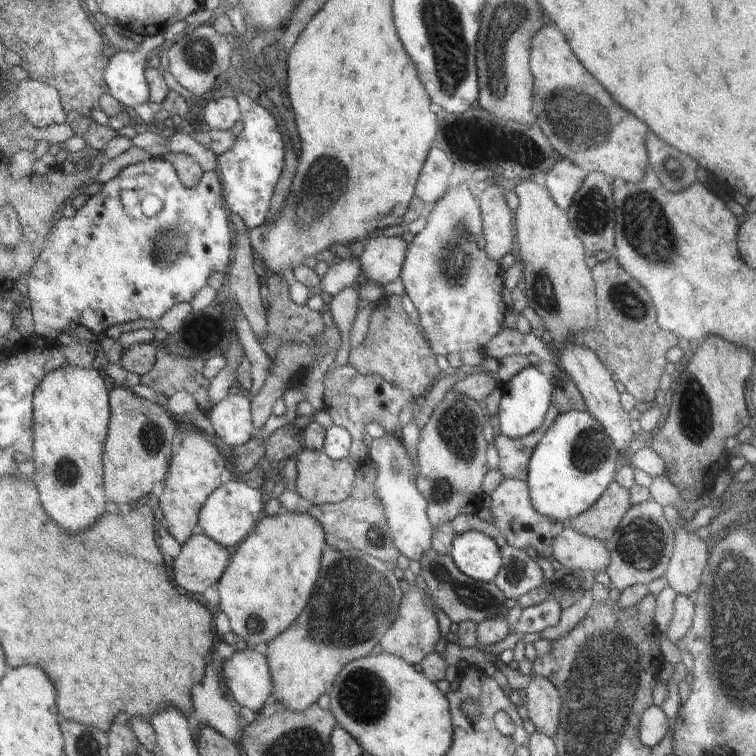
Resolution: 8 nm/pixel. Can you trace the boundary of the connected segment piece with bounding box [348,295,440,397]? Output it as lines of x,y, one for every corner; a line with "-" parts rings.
388,295
383,296
372,310
366,339
361,348
352,348
349,352
348,364
354,366
361,374
384,378
390,385
406,389
418,397
429,392
435,383
434,378
440,374
440,368
430,348
424,336
418,332
418,328
404,312
400,296

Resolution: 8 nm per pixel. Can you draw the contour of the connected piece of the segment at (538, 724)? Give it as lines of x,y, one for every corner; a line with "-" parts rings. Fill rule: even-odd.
531,675
528,687
523,691
528,718
536,731
553,739
560,727
562,704
561,690
544,676

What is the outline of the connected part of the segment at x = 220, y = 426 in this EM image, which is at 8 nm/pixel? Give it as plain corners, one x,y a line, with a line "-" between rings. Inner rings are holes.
244,392
226,396
224,401
212,405
207,414
225,448
241,447
252,438
254,428
250,418
250,402

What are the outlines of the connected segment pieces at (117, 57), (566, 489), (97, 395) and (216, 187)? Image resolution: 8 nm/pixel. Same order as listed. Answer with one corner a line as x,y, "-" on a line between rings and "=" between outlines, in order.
163,35
146,37
136,51
118,51
108,58
105,84
109,95
124,108
132,111
138,104
149,103
149,87
145,80
147,61
157,54
165,41
=
568,410
559,414
537,445
529,464
529,492
533,505
542,516
568,523
591,507
609,489
616,475
618,449
602,428
601,422
587,411
=
66,366
52,372
38,388
35,405
35,484
42,492
42,502
50,516
62,524
62,528
76,532
90,528
106,510
104,498
104,447
107,436
110,410
108,410
108,392
102,376
92,367
=
152,157
148,160
143,160
137,164
126,166
120,171
121,174
156,174
160,178
160,184
166,188
168,196
164,198
162,204
156,206
156,213
152,214
152,218
146,218
146,220
134,220
130,214
126,214
126,210
122,208
122,202
120,202
120,180
118,176
112,178
106,184
103,184
102,190
90,196
86,201
86,204
79,210
76,210
76,214
70,218
60,216
58,223
54,226
50,238
44,242
43,252
41,258
38,260
35,268
31,271
28,277
28,292
29,300
32,302
31,311
33,321
35,324
34,334
42,336
44,338
52,340
60,340
63,333
66,332
71,325
88,328
90,332
95,334
106,334
107,330
118,324
128,324
128,322
136,321
137,319
148,319
150,321
158,322
158,320
168,311
172,306
177,303
192,303
194,296
206,285
208,278
212,272
226,273
228,270
228,264
230,264
230,258
232,258
232,232
230,232
230,224
228,224
228,214
226,214
226,208
224,208
224,198
222,198
222,186
216,171
203,172
201,182
192,188
188,188
181,184
180,178
177,176
177,172
174,166
170,164
168,160
163,157

